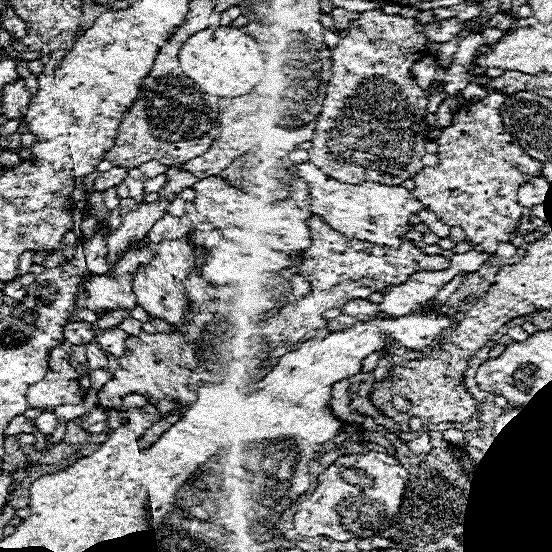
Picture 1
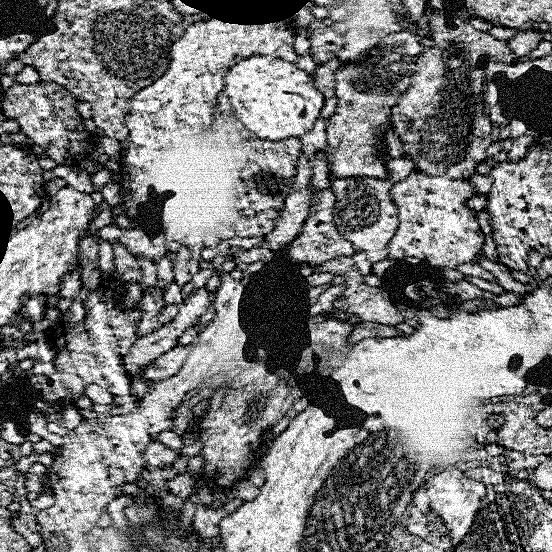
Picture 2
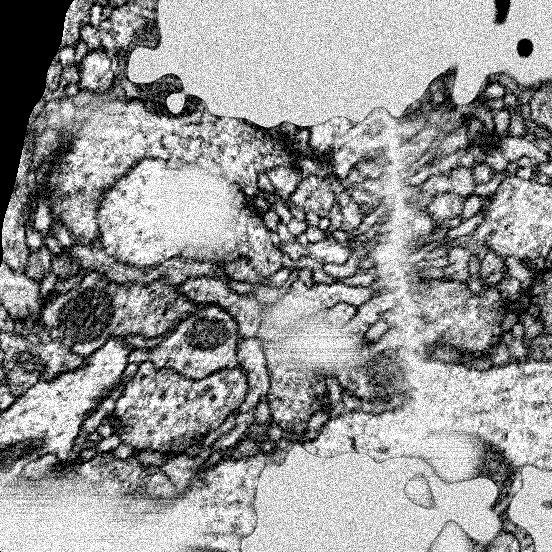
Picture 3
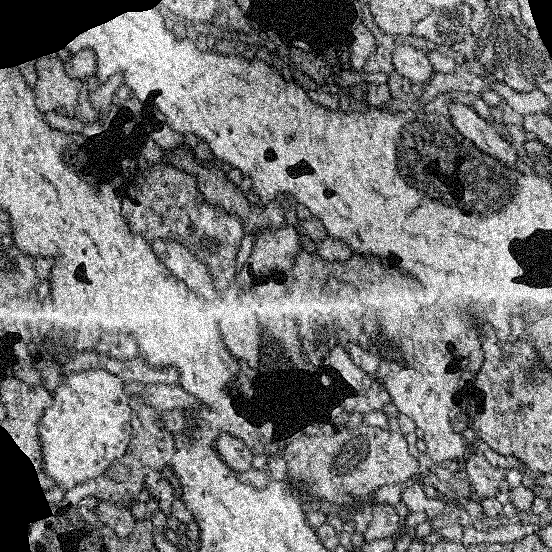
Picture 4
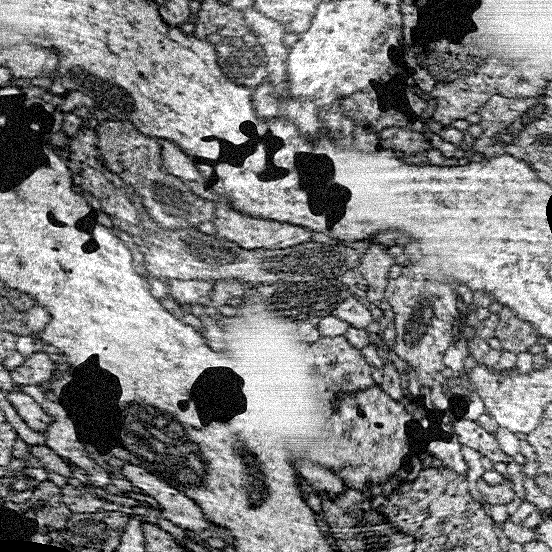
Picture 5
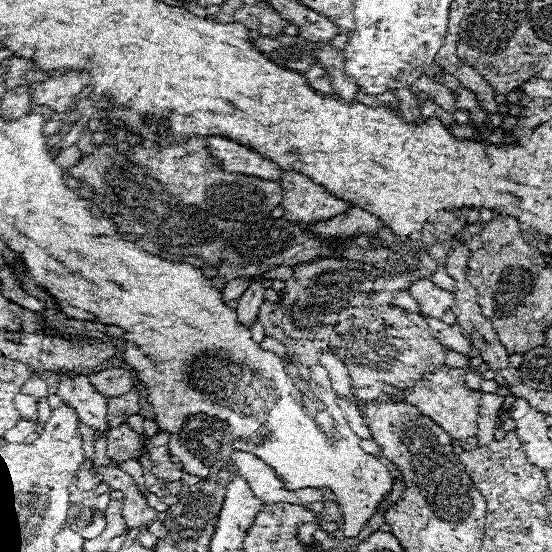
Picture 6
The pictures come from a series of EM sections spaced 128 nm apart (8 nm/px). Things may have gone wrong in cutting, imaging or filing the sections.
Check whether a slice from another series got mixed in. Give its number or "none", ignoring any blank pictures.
none

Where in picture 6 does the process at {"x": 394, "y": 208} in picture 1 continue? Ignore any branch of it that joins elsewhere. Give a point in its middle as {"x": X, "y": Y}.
{"x": 194, "y": 176}

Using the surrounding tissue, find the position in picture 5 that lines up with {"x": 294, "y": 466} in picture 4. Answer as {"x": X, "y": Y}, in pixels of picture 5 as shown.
{"x": 413, "y": 274}

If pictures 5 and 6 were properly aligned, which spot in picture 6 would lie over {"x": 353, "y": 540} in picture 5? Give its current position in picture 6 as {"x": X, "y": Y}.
{"x": 425, "y": 490}

